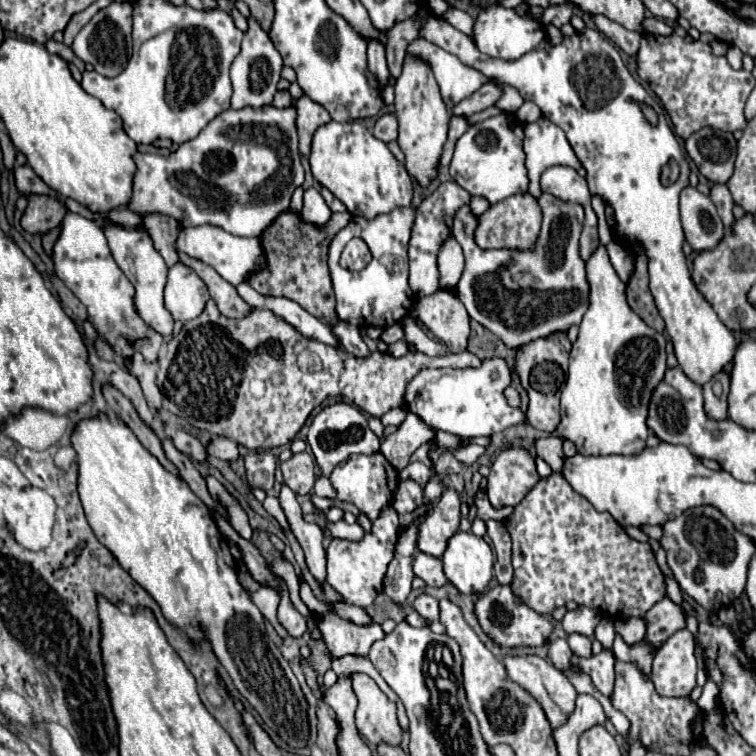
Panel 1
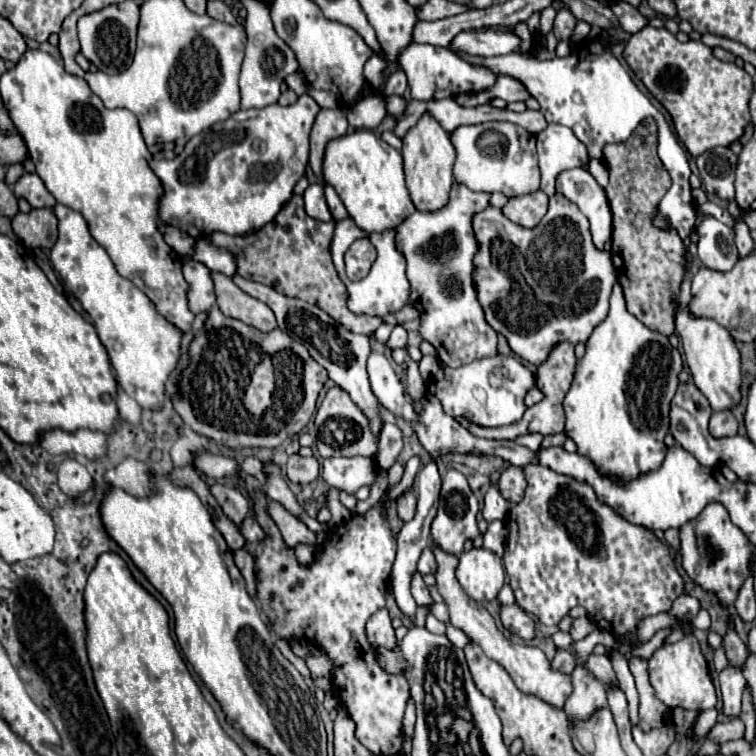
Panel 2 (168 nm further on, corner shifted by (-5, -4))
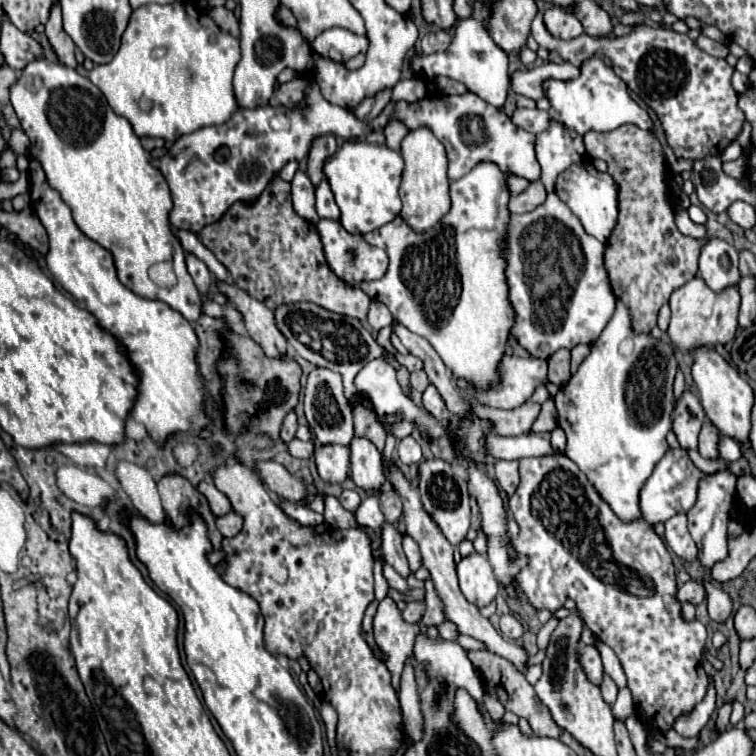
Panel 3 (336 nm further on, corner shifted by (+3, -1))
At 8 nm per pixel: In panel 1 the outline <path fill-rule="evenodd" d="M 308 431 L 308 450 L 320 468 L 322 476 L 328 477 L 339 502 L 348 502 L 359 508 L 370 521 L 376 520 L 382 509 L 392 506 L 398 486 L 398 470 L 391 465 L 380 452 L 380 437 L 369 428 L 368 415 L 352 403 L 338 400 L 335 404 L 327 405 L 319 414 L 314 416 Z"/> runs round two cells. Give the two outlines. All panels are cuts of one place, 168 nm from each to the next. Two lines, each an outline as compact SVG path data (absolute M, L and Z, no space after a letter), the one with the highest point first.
M338 400L335 404L327 405L319 414L314 416L308 431L308 450L320 468L322 476L328 477L339 463L347 461L352 454L369 455L380 451L380 437L369 428L368 415L352 403Z
M380 451L369 455L352 454L347 461L339 463L328 478L335 492L335 499L354 504L370 521L376 520L382 509L392 506L399 481L398 470Z

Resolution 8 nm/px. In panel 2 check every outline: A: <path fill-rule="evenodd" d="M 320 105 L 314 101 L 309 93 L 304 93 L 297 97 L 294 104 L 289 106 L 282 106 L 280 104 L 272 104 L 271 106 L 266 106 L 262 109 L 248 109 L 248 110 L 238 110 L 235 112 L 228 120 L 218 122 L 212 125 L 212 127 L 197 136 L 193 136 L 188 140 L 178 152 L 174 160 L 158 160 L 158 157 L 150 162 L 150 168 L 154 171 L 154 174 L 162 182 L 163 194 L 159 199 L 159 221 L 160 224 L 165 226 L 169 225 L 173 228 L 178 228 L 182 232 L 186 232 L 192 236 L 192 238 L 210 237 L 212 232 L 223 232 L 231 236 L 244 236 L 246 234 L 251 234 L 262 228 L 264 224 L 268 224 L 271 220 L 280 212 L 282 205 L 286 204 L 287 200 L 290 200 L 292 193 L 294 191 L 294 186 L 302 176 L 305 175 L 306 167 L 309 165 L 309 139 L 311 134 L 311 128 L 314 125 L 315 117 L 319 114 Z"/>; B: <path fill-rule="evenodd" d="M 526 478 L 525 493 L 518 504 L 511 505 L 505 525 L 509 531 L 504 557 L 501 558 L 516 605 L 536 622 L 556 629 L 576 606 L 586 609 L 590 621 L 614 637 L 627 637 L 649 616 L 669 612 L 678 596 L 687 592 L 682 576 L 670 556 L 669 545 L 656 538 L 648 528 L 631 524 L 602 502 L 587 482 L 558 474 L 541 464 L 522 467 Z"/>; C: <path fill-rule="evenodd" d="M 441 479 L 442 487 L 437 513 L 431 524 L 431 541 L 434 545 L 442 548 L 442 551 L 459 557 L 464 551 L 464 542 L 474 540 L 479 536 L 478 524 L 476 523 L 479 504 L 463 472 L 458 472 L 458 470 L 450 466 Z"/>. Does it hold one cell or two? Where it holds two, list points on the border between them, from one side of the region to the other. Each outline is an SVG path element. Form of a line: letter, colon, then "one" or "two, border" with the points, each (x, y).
A: one
B: one
C: one

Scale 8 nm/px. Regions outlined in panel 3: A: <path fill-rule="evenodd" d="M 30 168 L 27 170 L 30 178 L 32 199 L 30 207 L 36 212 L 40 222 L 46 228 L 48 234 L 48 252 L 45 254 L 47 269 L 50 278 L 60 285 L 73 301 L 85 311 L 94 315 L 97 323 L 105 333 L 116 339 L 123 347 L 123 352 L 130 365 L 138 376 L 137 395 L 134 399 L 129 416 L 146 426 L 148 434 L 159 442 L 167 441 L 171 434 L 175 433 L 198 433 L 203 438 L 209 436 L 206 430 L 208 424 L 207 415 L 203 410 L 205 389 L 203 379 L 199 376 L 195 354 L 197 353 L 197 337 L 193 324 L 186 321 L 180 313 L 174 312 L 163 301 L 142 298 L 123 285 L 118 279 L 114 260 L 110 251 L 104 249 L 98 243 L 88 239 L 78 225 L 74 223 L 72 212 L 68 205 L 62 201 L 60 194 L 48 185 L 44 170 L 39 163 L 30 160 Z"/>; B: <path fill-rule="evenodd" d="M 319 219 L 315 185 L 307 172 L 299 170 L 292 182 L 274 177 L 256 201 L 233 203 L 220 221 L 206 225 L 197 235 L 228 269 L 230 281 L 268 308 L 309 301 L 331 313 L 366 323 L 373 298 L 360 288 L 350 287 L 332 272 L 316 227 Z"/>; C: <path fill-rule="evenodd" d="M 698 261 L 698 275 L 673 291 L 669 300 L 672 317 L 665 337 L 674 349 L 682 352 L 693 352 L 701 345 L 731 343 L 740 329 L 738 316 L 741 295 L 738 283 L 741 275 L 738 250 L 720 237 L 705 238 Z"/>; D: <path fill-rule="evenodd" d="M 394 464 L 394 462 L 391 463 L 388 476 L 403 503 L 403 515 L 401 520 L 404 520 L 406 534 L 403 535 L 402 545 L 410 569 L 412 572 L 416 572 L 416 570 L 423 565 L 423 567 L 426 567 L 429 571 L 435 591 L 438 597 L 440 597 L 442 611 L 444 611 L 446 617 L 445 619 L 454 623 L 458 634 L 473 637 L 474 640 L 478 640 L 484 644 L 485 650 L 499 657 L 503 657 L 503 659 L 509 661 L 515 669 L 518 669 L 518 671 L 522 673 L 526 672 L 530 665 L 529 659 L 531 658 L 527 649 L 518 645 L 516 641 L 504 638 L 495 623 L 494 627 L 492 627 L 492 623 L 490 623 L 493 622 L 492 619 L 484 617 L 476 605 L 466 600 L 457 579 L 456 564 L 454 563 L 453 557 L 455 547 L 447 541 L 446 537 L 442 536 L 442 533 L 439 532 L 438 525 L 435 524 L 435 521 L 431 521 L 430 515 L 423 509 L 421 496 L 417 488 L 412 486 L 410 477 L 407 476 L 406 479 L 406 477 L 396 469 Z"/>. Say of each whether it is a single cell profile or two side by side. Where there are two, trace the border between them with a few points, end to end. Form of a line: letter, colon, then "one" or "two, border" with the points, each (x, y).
A: one
B: two, border (291, 182), (290, 195), (293, 209), (299, 216), (304, 217), (315, 226)
C: two, border (698, 274), (714, 291), (722, 290), (730, 284), (737, 284)
D: two, border (406, 534), (417, 544), (423, 564)

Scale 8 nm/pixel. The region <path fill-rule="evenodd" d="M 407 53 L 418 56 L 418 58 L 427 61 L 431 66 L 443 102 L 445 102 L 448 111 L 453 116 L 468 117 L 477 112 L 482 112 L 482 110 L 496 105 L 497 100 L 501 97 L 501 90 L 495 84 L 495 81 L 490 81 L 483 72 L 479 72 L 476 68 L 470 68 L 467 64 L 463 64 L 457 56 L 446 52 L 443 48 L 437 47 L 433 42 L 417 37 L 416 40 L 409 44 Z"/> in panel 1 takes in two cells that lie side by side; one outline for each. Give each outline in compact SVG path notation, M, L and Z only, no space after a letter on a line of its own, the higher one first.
M416 38L407 48L407 53L428 62L448 111L461 100L472 96L483 84L490 82L483 72L463 64L457 56L439 48L424 38Z
M490 81L483 84L479 90L473 92L469 98L461 100L459 104L455 105L451 113L457 117L468 117L496 105L500 97L501 90L499 86L495 84L495 81Z

